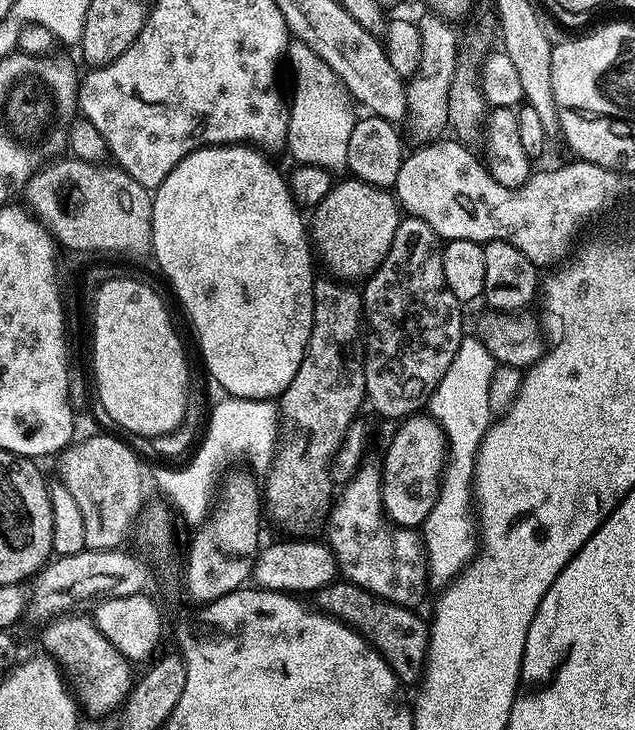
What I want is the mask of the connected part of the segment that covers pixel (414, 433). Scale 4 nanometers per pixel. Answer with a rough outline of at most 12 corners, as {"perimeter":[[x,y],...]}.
{"perimeter":[[414,414],[384,452],[380,493],[397,528],[434,510],[446,463],[439,424]]}

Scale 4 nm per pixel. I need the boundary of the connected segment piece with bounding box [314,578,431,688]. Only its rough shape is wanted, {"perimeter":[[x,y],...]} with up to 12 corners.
{"perimeter":[[343,578],[317,609],[353,628],[403,687],[423,679],[431,627]]}

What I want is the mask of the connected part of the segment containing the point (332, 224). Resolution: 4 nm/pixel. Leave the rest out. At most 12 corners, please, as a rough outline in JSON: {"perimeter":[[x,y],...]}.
{"perimeter":[[337,181],[310,232],[337,279],[365,279],[402,219],[389,190]]}

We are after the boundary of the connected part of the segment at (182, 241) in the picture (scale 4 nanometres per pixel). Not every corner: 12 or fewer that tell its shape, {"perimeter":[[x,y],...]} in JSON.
{"perimeter":[[255,146],[199,148],[152,197],[152,251],[207,375],[294,382],[313,245]]}

